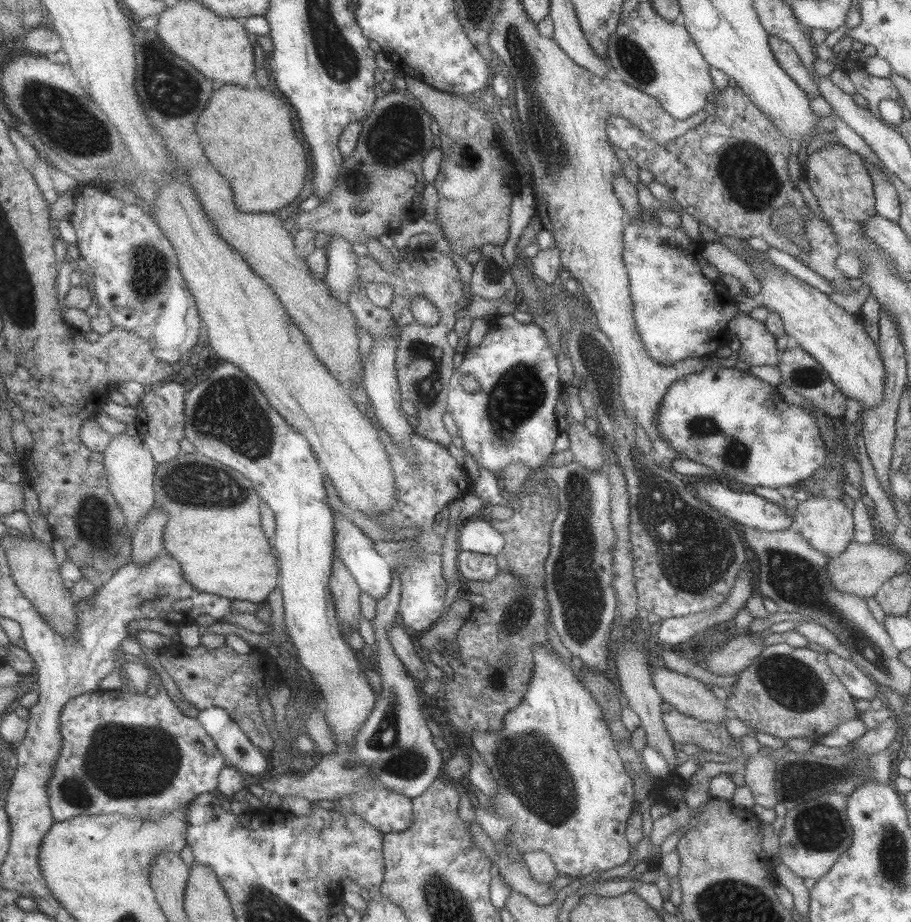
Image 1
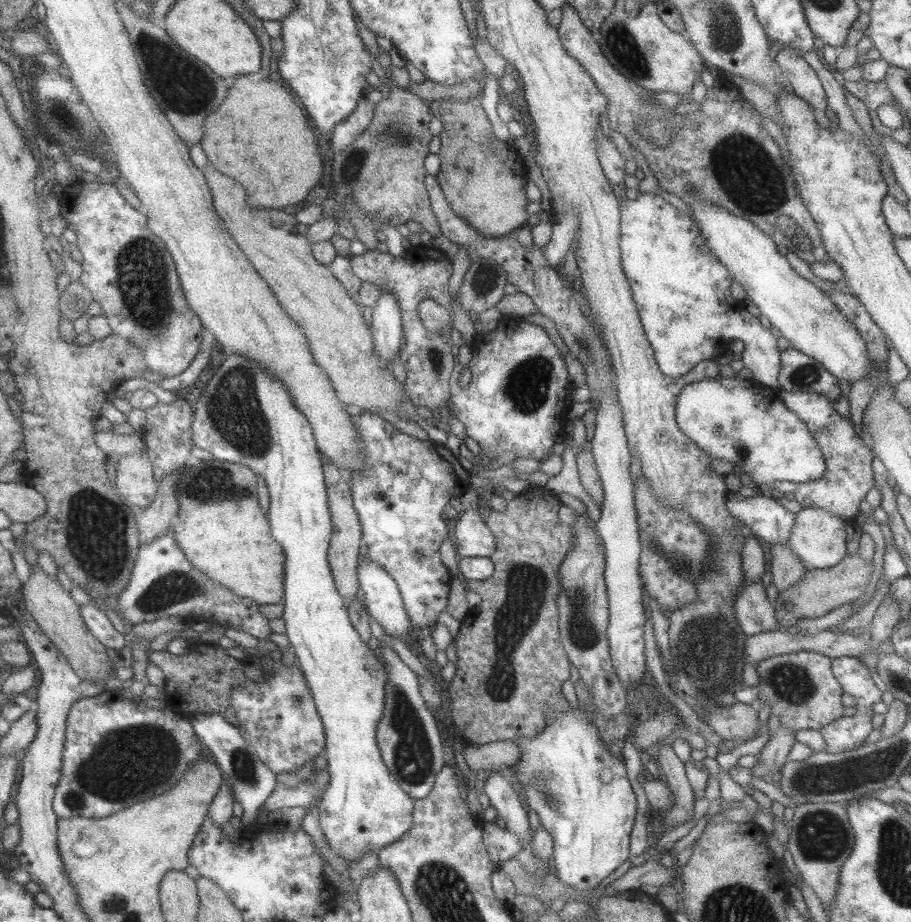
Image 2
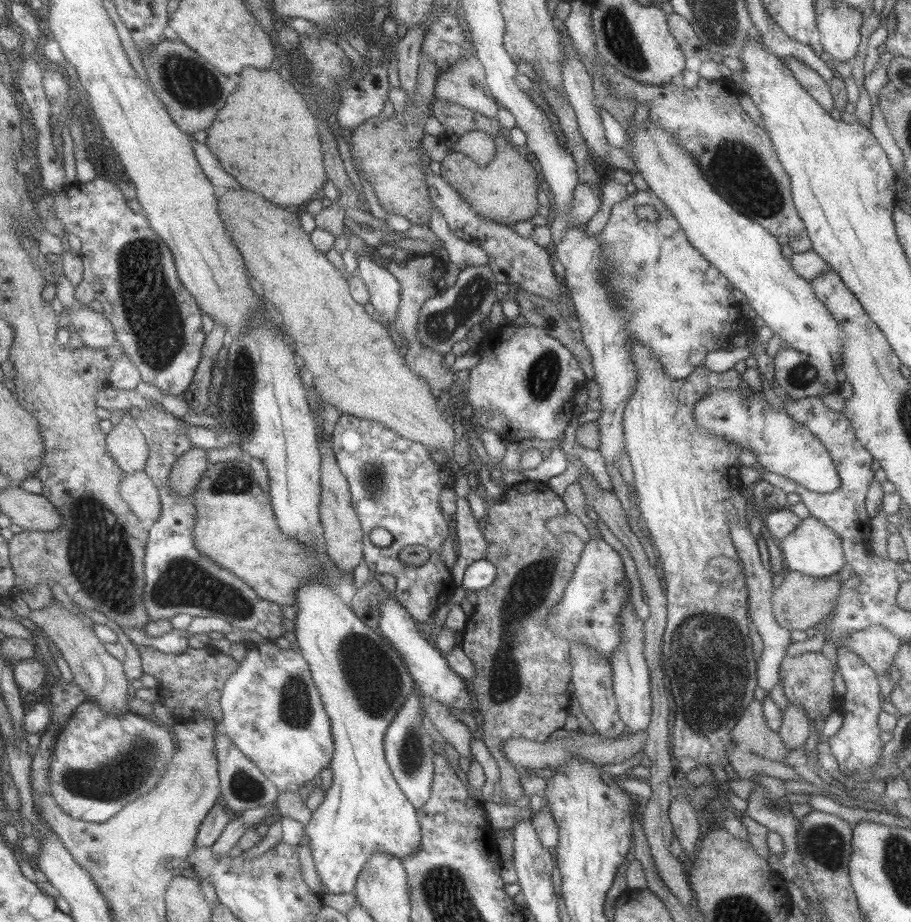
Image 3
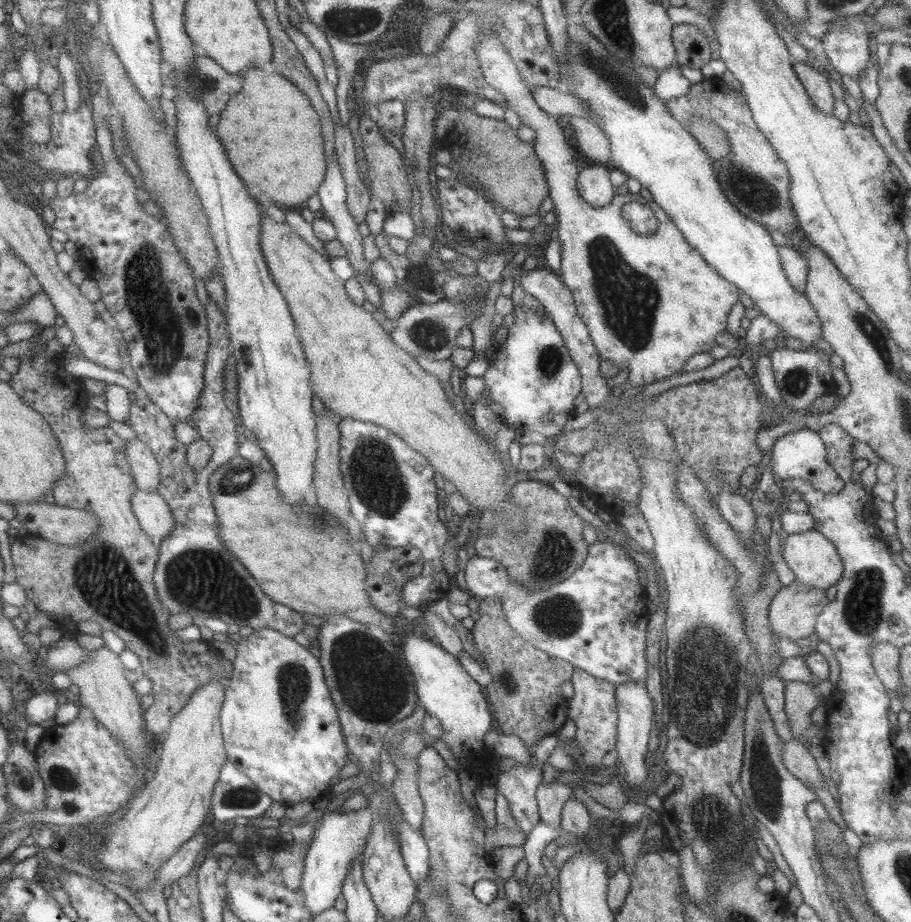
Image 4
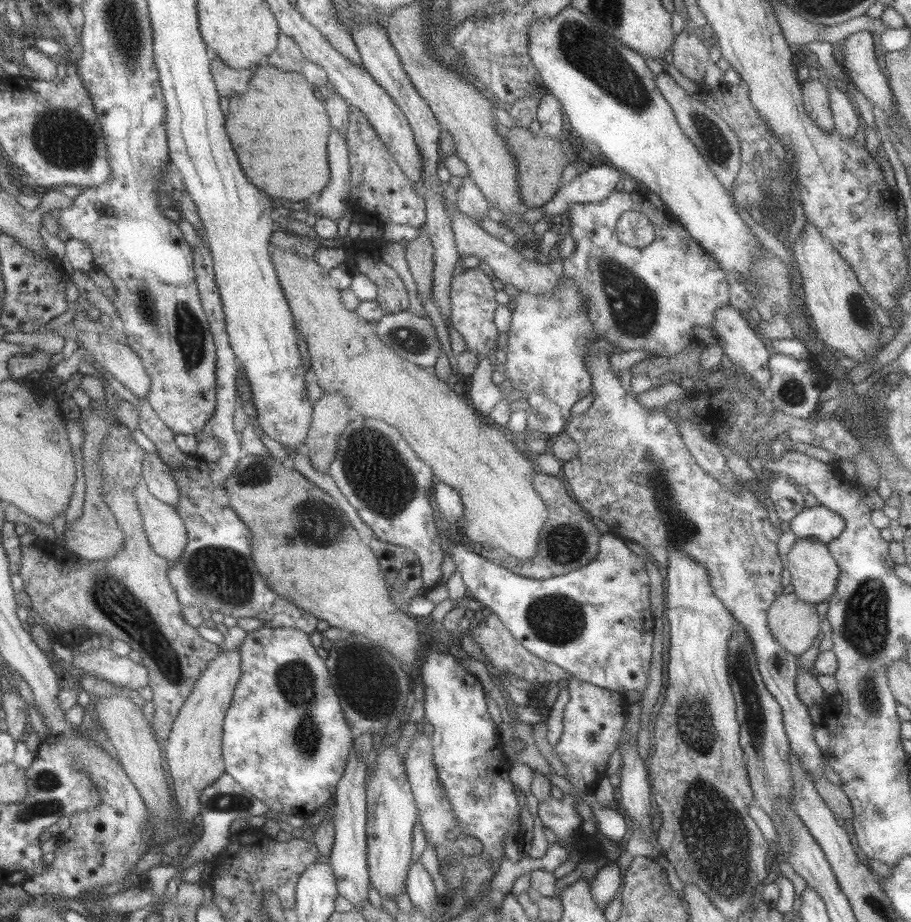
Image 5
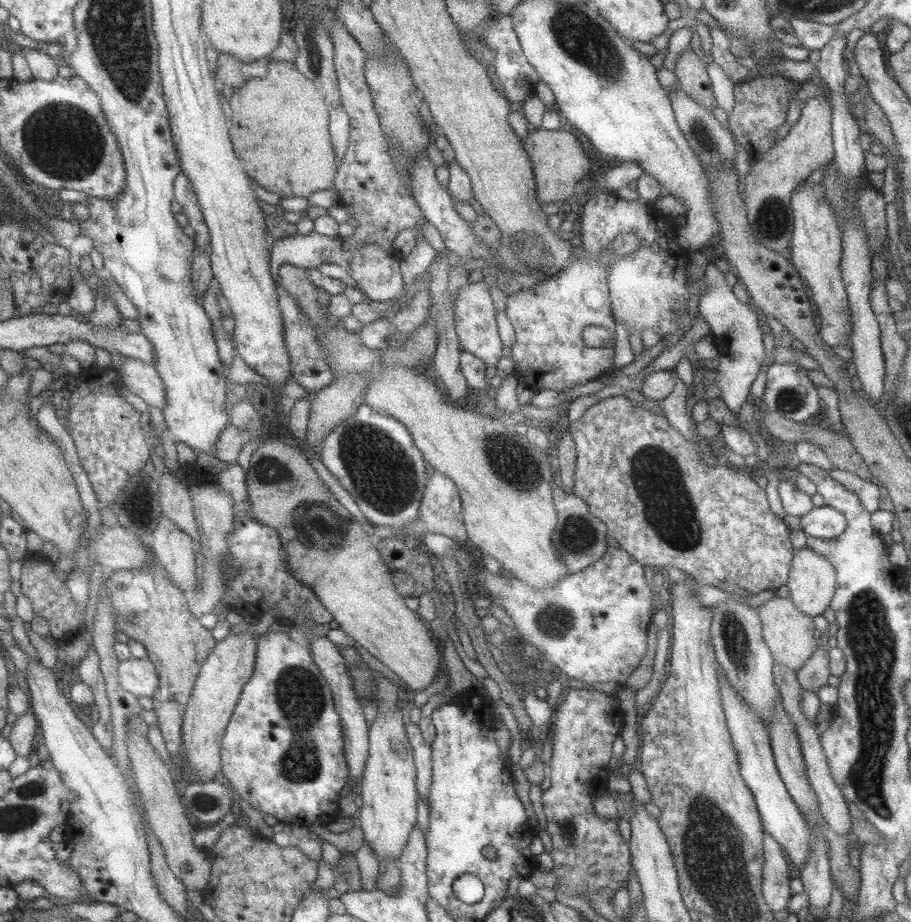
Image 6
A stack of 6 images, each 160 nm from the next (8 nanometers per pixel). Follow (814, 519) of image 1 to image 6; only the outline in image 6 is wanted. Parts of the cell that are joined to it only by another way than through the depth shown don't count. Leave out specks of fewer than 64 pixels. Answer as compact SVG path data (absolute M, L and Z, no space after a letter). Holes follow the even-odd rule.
M809 548L796 550L786 582L792 603L810 617L821 614L830 602L836 587L833 565Z

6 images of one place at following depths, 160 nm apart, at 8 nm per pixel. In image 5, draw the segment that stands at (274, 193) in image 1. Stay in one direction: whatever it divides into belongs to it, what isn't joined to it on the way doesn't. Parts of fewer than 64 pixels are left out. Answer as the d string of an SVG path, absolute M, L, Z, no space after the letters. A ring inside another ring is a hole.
M265 64L254 67L248 82L245 94L229 98L227 114L224 116L224 127L241 170L245 172L249 182L253 182L253 186L263 190L275 203L282 202L297 207L301 202L315 199L329 180L325 142L332 131L323 99L319 102L313 96L313 92L319 92L300 73L277 70Z

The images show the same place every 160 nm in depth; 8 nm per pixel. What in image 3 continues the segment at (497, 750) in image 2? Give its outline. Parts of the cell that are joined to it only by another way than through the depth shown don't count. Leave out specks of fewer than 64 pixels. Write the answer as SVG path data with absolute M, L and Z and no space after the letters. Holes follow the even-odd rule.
M578 731L571 737L557 739L554 741L533 742L526 738L508 738L500 741L500 751L507 762L510 762L515 768L530 770L537 768L547 768L547 766L559 766L562 762L573 757L581 757L588 761L603 764L617 764L623 760L631 758L636 752L642 750L645 744L647 733L637 731L634 733L625 732L622 736L615 738L603 738L597 734L585 734Z

